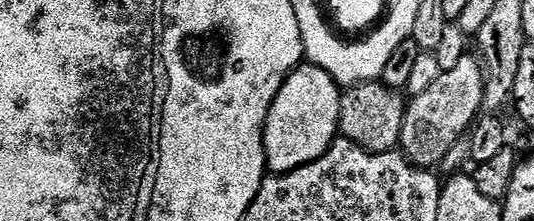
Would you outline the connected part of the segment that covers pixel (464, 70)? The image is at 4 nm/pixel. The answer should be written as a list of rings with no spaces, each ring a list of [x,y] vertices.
[[[467,56],[441,76],[420,96],[410,98],[404,116],[404,128],[400,143],[401,153],[409,162],[423,168],[438,168],[451,148],[467,137],[476,119],[483,113],[484,76],[482,64],[477,57]]]

